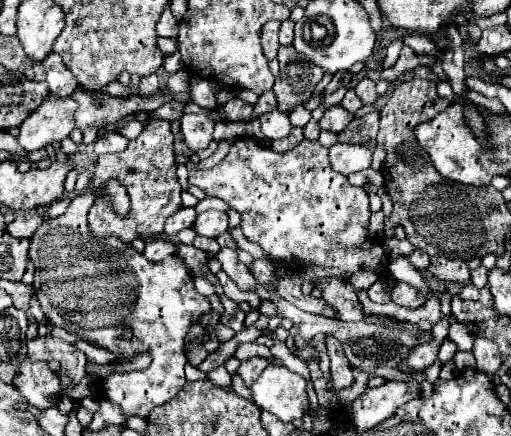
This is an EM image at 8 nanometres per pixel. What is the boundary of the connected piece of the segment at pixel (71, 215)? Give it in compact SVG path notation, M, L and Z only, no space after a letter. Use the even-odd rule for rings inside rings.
M91 192L75 196L65 214L51 218L51 226L71 226L71 230L83 230L83 234L91 234L87 226L87 210L93 206L95 200L97 196Z

